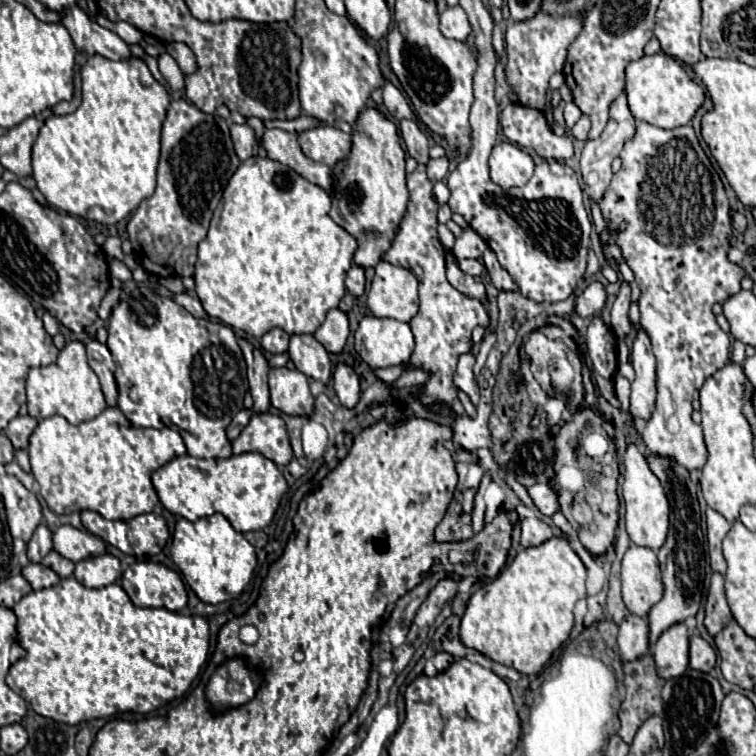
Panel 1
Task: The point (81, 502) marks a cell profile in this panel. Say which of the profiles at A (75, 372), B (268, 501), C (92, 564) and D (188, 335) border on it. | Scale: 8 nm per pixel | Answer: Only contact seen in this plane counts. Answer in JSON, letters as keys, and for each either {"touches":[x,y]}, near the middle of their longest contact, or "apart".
{"A":{"touches":[72,422]},"B":{"touches":[156,470]},"C":"apart","D":{"touches":[153,428]}}

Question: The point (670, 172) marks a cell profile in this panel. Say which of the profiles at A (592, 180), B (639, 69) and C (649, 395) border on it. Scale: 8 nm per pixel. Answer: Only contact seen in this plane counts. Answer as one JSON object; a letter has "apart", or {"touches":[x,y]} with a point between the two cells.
{"A":{"touches":[628,139]},"B":{"touches":[662,128]},"C":{"touches":[655,370]}}

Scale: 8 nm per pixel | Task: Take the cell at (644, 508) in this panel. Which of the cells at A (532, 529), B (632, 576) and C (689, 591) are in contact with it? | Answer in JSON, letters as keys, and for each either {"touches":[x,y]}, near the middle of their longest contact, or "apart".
{"A":"apart","B":{"touches":[643,547]},"C":{"touches":[665,496]}}

